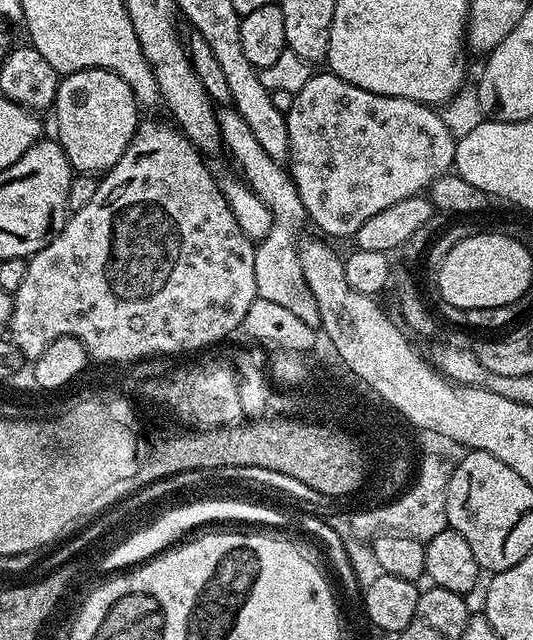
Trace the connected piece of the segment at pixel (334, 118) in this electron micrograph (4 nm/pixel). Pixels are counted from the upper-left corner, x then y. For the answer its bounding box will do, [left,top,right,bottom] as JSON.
[285,70,457,238]

